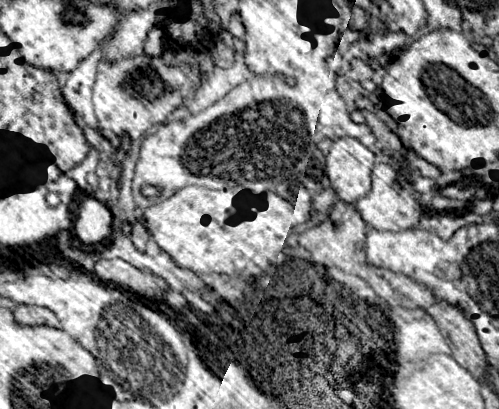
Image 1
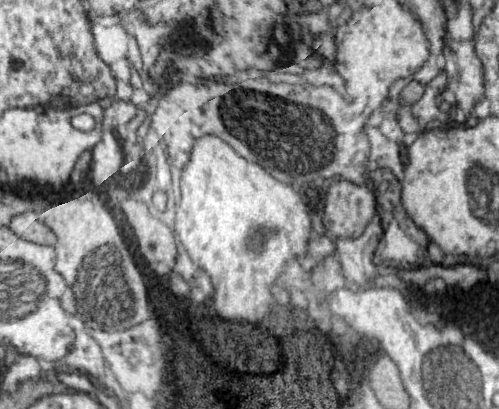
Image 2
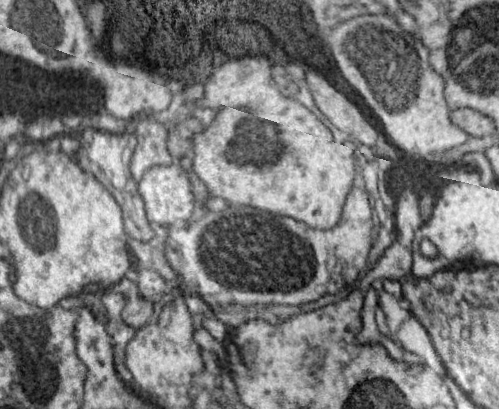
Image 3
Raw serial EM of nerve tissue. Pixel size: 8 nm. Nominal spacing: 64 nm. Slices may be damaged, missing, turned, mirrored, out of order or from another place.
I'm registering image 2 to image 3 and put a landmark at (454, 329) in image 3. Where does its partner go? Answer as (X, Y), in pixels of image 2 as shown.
(67, 52)

